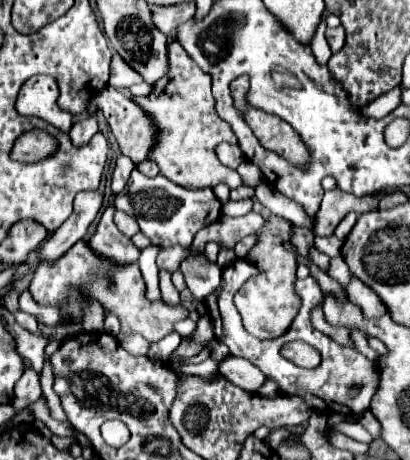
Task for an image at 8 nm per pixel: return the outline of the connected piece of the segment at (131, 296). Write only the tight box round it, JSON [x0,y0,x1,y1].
[29,242,187,342]

